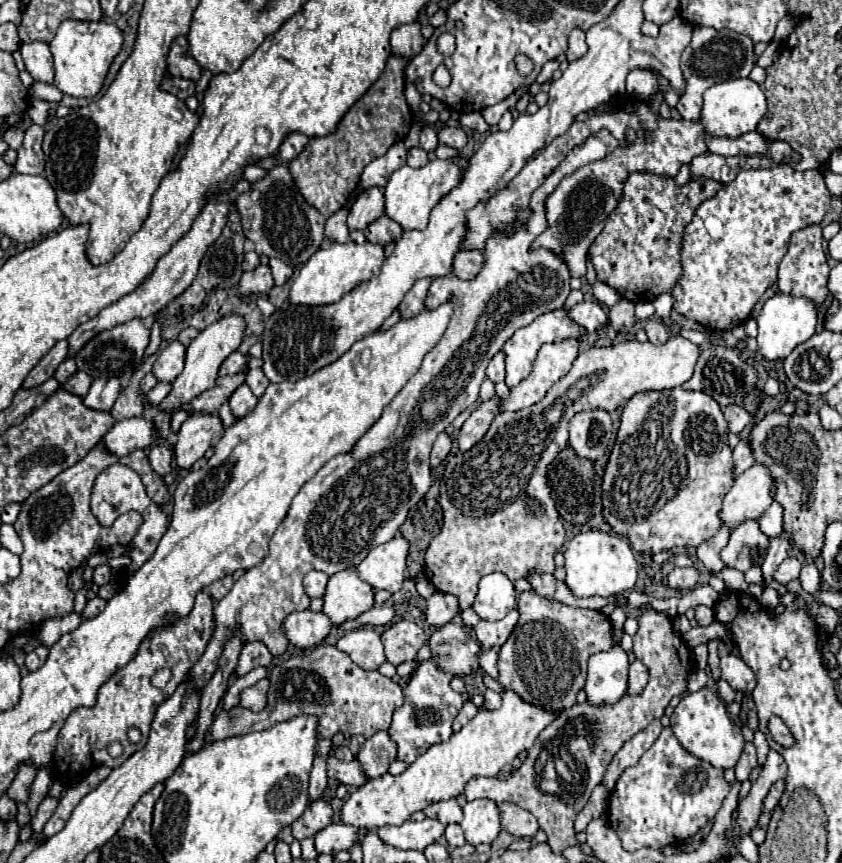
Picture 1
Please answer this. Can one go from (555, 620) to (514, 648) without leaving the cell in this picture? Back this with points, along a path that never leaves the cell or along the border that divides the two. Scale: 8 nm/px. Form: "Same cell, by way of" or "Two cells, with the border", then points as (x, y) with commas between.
Same cell, by way of (535, 637)

